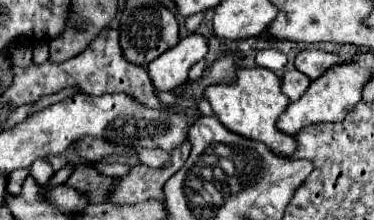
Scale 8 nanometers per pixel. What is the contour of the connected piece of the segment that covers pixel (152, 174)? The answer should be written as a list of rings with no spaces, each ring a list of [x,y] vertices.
[[[185,142],[179,148],[171,152],[171,164],[167,168],[149,168],[143,164],[137,164],[129,176],[121,178],[119,186],[115,188],[115,194],[111,196],[111,202],[115,204],[133,204],[143,200],[163,200],[163,184],[185,164],[187,156],[191,152],[191,144]]]

